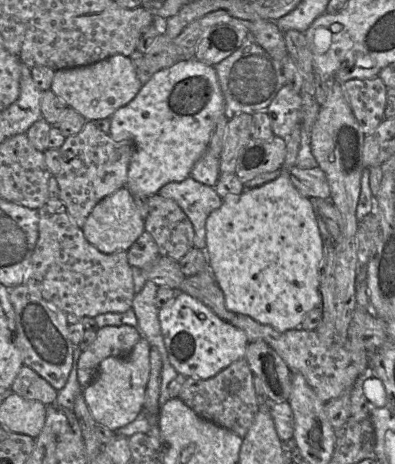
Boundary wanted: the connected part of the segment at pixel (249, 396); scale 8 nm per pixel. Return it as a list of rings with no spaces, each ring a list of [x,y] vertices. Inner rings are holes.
[[[245,358],[239,359],[209,379],[187,377],[179,398],[198,416],[242,438],[246,436],[260,409],[254,387],[254,374]]]

